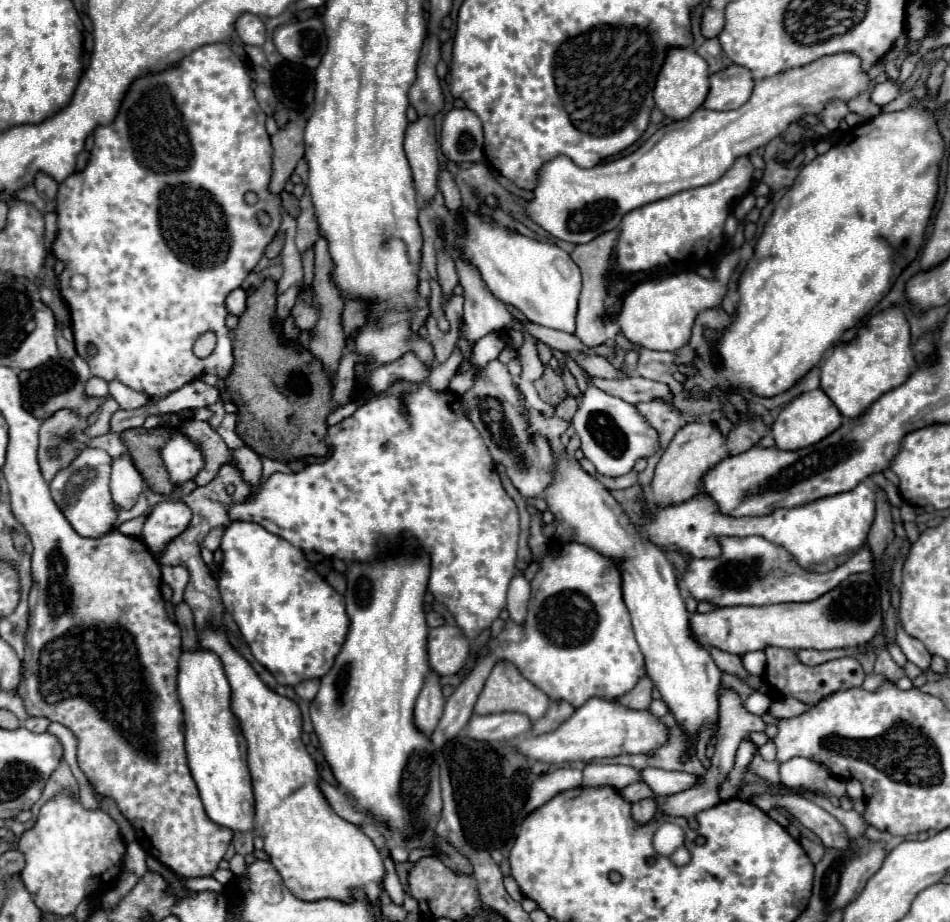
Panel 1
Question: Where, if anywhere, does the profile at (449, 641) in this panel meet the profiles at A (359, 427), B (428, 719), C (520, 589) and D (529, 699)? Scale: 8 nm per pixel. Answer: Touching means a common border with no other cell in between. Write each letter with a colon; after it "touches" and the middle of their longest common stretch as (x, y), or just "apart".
A: touches (462, 631)
B: touches (436, 672)
C: apart
D: apart

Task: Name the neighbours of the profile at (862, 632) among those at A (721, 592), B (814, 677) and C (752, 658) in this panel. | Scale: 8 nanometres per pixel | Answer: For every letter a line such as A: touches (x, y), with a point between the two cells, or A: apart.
A: touches (795, 601)
B: touches (780, 647)
C: touches (751, 651)

